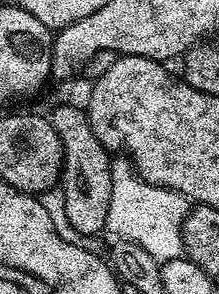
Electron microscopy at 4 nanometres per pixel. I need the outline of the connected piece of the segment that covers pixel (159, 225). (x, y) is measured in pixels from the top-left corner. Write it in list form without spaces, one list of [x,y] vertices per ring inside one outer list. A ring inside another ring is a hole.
[[[117,157],[111,163],[111,205],[107,209],[105,226],[108,234],[117,239],[126,239],[139,249],[147,249],[158,263],[182,258],[183,221],[191,210],[190,200],[169,187],[156,187],[137,174],[132,162],[125,157]]]

